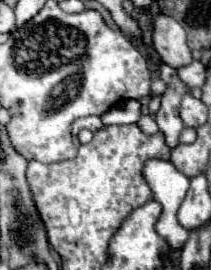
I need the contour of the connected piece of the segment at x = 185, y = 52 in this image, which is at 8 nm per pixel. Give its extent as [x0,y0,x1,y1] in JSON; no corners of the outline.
[152,16,192,68]

